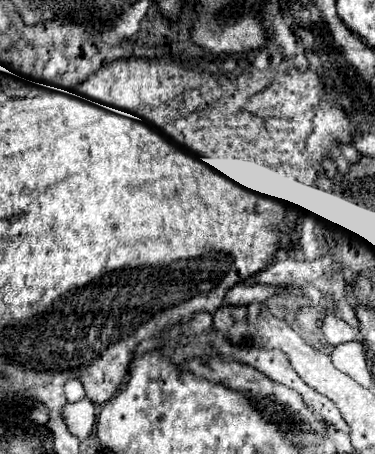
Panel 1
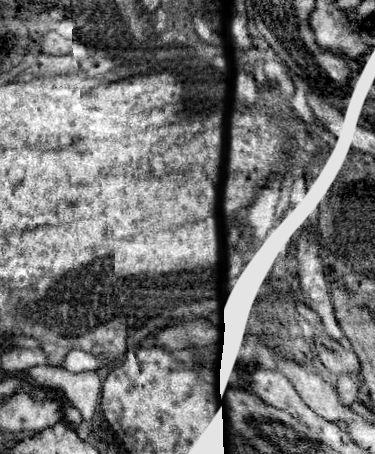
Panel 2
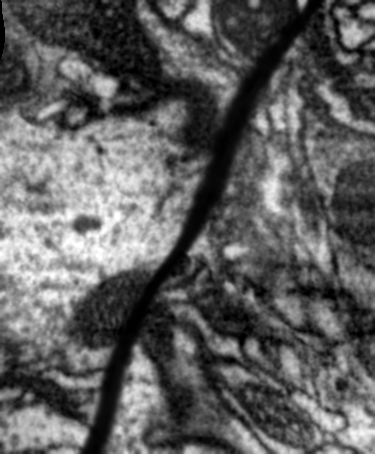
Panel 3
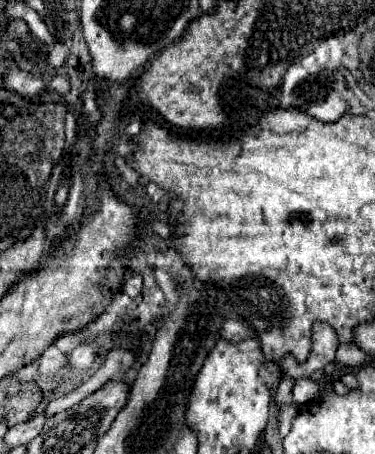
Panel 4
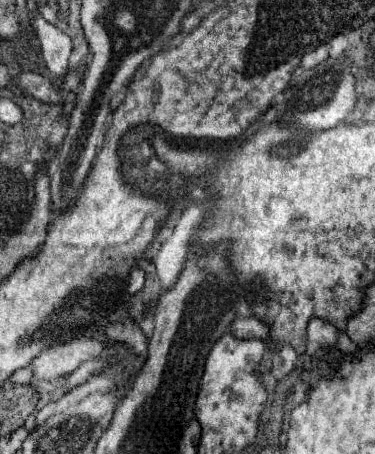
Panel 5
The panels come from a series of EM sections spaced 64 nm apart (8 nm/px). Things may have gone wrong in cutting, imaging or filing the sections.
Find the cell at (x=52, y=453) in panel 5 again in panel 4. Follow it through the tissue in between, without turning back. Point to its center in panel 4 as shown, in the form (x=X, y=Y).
(x=69, y=439)

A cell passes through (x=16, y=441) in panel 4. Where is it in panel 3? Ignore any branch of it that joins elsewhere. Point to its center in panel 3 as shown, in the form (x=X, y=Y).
(x=330, y=422)

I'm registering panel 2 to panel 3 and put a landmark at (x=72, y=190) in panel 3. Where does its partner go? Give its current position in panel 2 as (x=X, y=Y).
(x=57, y=166)

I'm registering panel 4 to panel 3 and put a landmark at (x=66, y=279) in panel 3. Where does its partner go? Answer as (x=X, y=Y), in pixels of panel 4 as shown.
(x=322, y=274)

